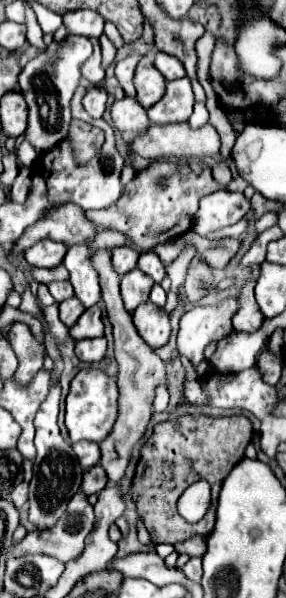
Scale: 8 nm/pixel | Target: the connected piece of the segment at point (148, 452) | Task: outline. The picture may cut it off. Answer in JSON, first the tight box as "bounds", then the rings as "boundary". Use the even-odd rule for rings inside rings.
{"bounds":[130,414,252,545],"boundary":[[[186,414],[178,420],[168,420],[154,426],[152,436],[140,450],[142,456],[130,486],[132,502],[136,504],[138,516],[144,520],[154,543],[174,545],[176,542],[188,540],[190,536],[208,536],[212,532],[222,482],[230,474],[234,464],[244,458],[244,448],[250,444],[250,440],[252,422],[242,414],[222,418]],[[196,480],[206,480],[212,486],[212,504],[200,522],[190,524],[178,514],[176,503],[184,490]]]}

